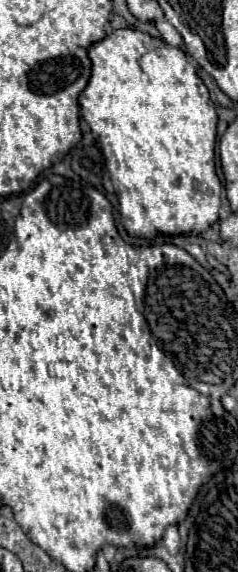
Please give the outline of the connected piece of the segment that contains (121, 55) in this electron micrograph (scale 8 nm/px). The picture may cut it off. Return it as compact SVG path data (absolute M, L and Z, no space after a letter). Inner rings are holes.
M116 29L110 35L106 35L102 41L96 41L88 47L88 57L92 61L92 75L86 85L86 89L80 93L80 109L82 109L82 119L90 125L90 131L102 149L102 155L106 159L106 167L110 171L110 179L114 185L114 191L120 201L120 213L122 219L146 219L156 227L156 231L166 233L166 235L180 235L180 233L202 233L206 231L214 221L218 221L218 209L222 203L222 183L216 175L216 165L214 165L214 147L216 147L216 105L210 101L208 91L204 83L198 83L196 67L188 61L186 53L178 47L168 45L164 39L152 37L144 31L138 29Z

